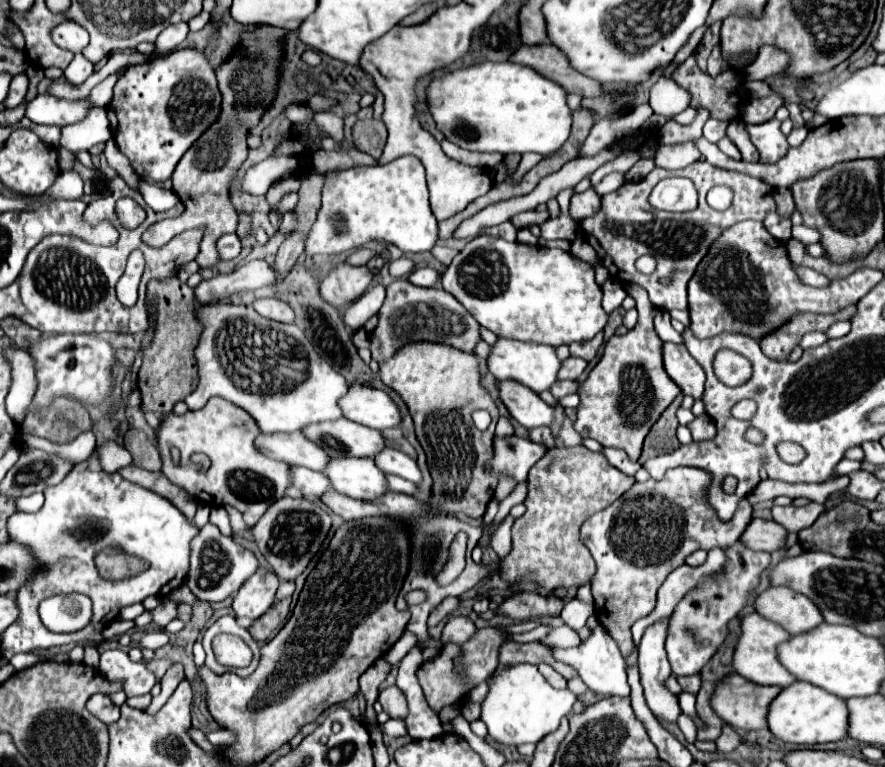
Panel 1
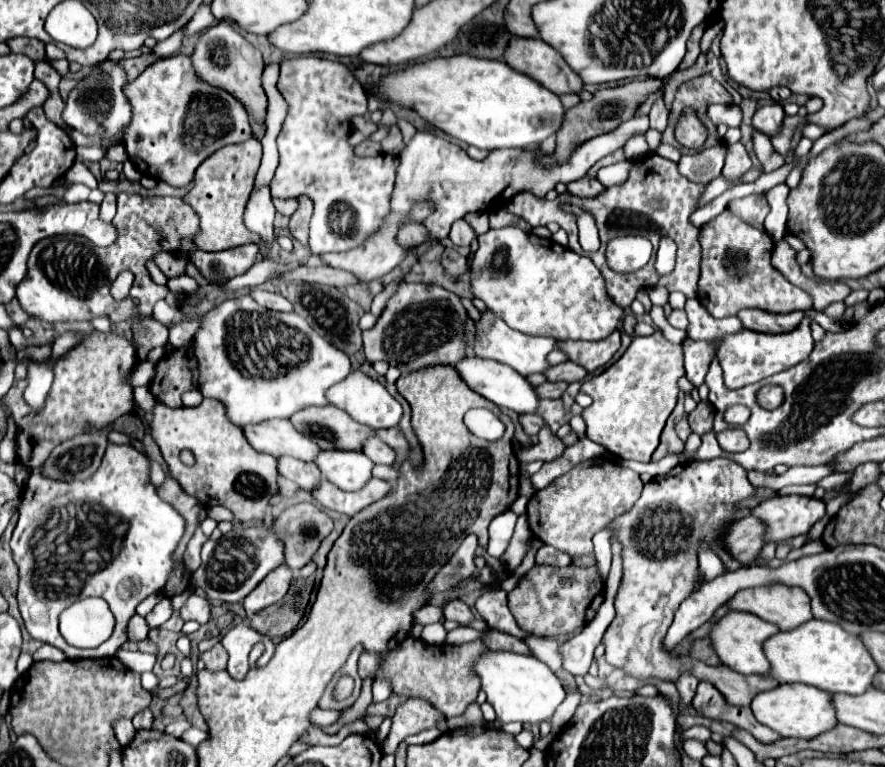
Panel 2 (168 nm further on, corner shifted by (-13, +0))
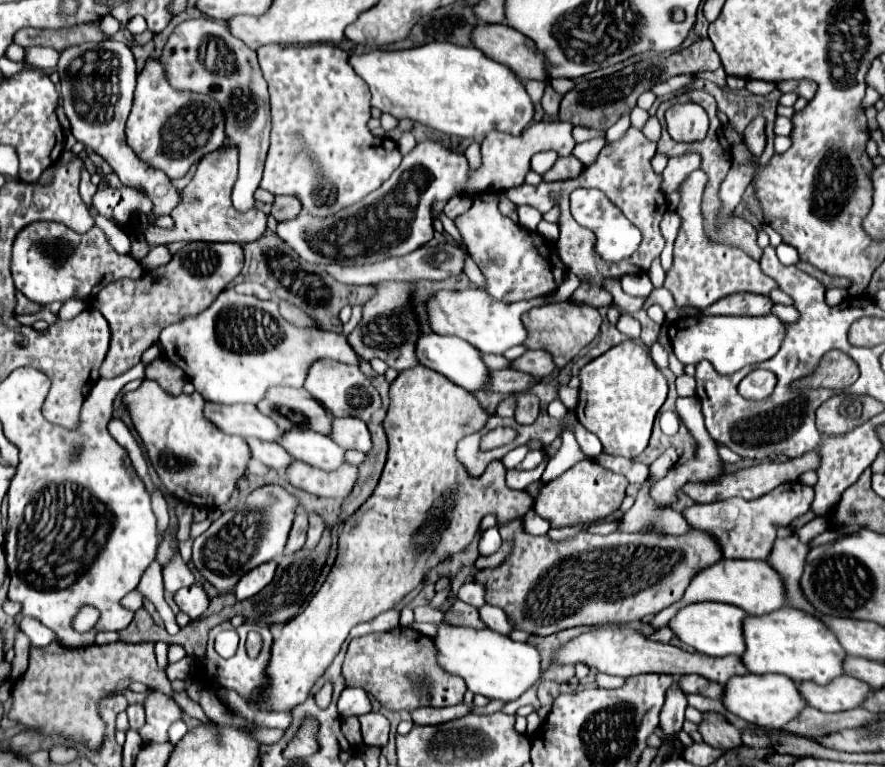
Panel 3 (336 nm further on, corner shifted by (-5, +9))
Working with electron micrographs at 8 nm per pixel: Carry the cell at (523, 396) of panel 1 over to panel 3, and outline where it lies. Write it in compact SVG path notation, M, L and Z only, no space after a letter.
M423 333L417 339L417 359L421 365L445 375L455 385L467 389L467 391L483 391L489 385L489 369L481 361L481 353L475 347L469 347L463 339L457 339L455 335L435 335L435 333Z

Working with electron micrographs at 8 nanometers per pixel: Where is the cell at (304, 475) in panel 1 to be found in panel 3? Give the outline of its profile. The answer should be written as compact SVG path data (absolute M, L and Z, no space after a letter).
M247 437L245 441L247 441L247 445L249 445L251 457L253 457L253 459L259 459L261 463L265 463L265 465L271 467L271 469L283 471L283 469L293 461L293 457L291 457L289 453L285 453L283 447L277 445L277 443L259 441L259 439L253 439L253 437Z

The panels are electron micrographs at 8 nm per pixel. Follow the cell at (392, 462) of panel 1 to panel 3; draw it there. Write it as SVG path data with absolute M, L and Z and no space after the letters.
M335 417L329 435L343 449L357 449L367 453L371 447L371 435L365 421L357 417Z

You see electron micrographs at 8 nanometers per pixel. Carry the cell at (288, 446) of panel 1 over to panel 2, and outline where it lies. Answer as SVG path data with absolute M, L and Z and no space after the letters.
M267 420L265 424L249 424L243 428L253 448L275 458L293 456L297 460L313 462L321 452L321 448L313 444L313 440L301 436L289 420Z

